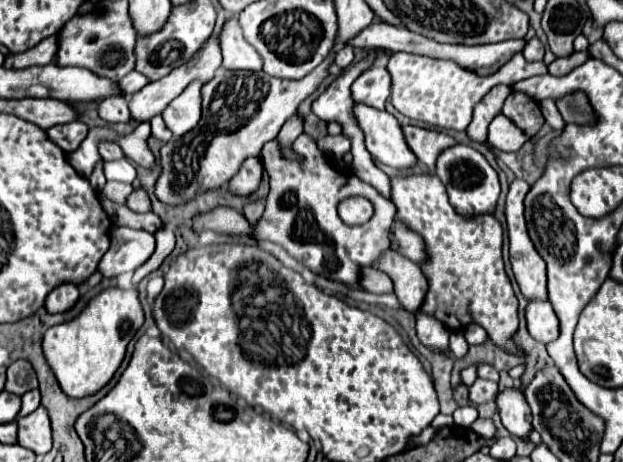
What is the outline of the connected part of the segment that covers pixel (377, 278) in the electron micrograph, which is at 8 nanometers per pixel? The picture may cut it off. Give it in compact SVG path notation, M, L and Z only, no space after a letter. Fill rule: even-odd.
M374 268L362 270L360 286L364 286L364 290L368 290L372 294L392 294L394 292L394 284L392 284L390 276L380 270L374 270Z

